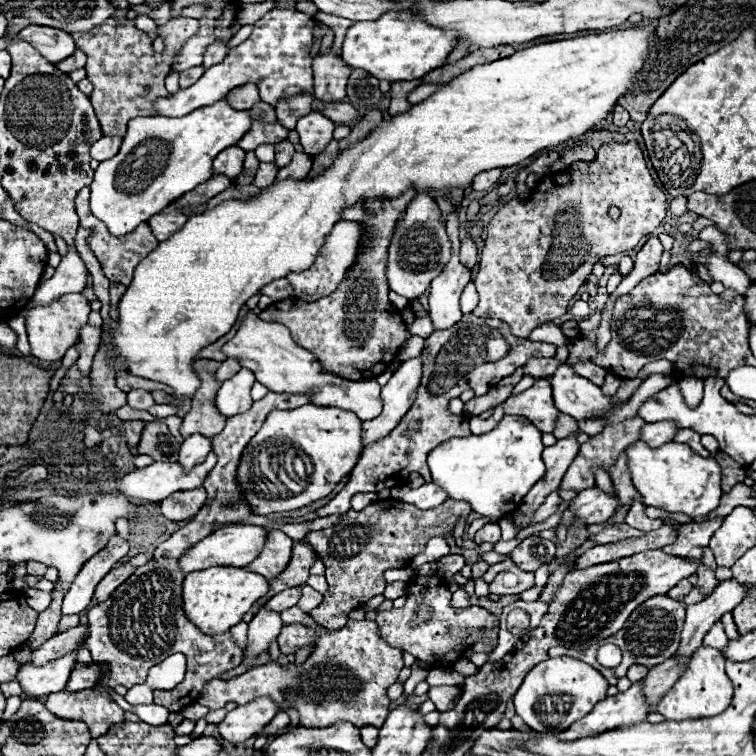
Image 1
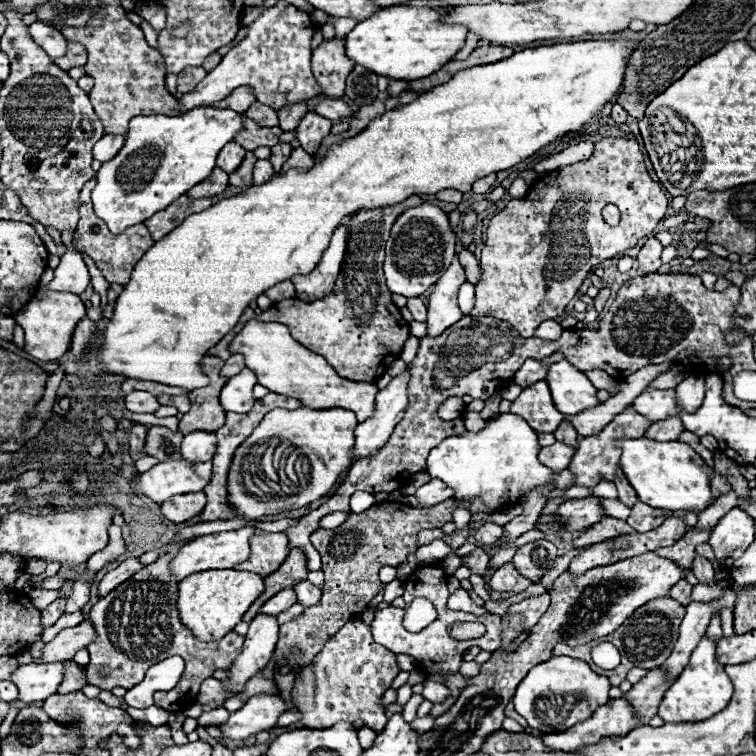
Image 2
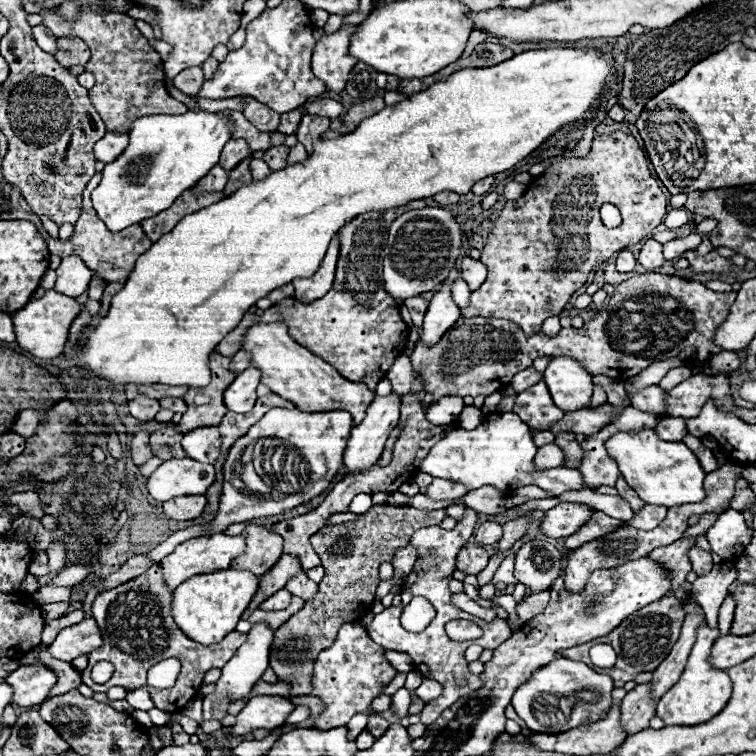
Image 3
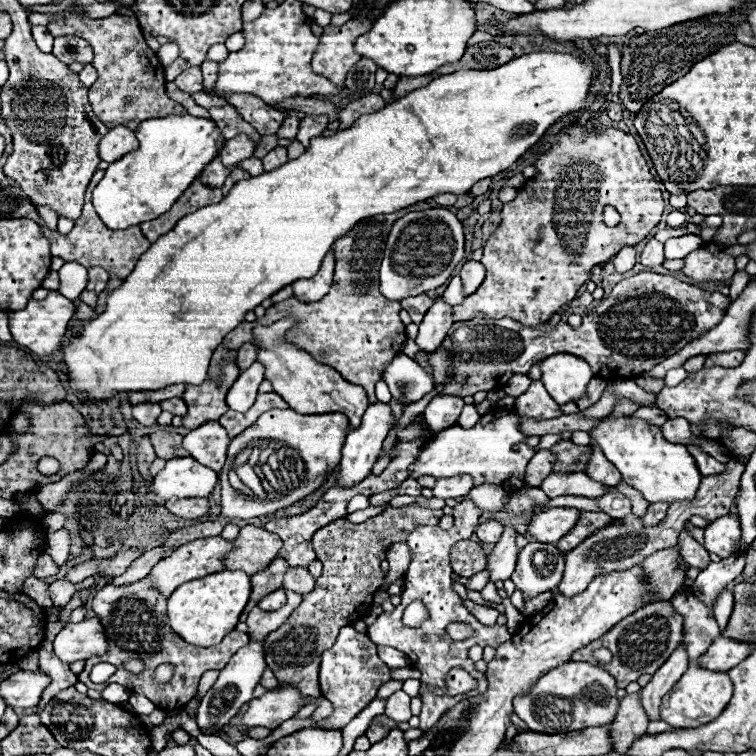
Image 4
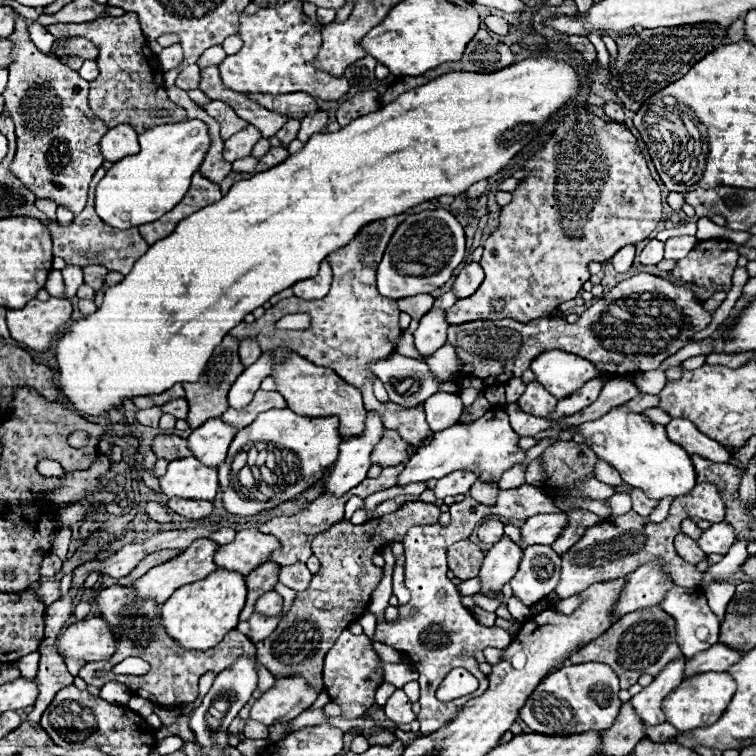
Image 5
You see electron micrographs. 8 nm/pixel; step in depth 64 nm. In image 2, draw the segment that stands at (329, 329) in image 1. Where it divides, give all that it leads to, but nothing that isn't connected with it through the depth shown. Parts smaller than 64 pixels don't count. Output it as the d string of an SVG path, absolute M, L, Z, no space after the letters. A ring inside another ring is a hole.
M410 196L404 202L394 204L394 206L360 210L354 218L346 222L350 228L348 254L346 254L344 266L340 270L340 276L332 294L312 304L306 304L298 298L280 300L260 315L247 307L238 324L214 348L209 349L207 354L227 360L232 355L228 350L230 342L248 320L280 322L290 328L292 338L296 342L324 356L324 360L338 372L338 376L348 378L348 380L360 380L360 382L376 382L382 376L382 372L398 358L404 342L410 338L408 322L402 318L400 310L390 300L392 292L388 290L384 274L382 274L384 246L388 242L394 220L406 208L418 206L420 202L422 202L420 196ZM366 372L372 372L372 374L366 374Z

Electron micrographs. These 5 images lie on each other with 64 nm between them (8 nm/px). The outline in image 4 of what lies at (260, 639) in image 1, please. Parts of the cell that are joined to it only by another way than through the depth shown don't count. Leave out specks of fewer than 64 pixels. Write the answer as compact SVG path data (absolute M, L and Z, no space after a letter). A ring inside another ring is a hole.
M250 638L250 642L242 650L238 650L234 654L234 658L230 658L230 662L220 670L220 676L218 676L216 684L202 698L202 704L200 704L198 716L196 716L198 726L200 728L212 726L214 728L212 734L218 734L220 728L224 728L228 724L228 720L232 716L236 716L238 708L242 704L246 704L246 702L252 700L252 690L260 682L264 670L266 670L266 662L264 662L264 640Z

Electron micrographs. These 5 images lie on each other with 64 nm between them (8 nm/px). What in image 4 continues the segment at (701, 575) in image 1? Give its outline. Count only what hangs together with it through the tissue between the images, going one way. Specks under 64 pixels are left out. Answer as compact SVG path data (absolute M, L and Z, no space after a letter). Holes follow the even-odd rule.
M684 530L680 536L678 536L678 546L682 550L682 558L686 560L688 566L692 568L700 568L704 570L708 564L710 564L710 554L708 550L704 550L688 530Z

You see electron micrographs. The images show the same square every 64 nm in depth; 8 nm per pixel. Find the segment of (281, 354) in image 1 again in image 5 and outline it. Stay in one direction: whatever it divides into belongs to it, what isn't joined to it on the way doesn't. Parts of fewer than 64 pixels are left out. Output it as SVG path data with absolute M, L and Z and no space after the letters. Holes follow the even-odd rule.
M288 314L286 318L280 318L276 322L278 330L304 330L310 326L310 316L308 314ZM288 352L280 362L274 362L272 374L276 382L276 392L284 396L288 408L300 416L338 416L340 418L340 434L342 438L358 436L364 430L366 408L362 402L360 390L342 382L338 374L330 368L314 366L308 358L298 356L296 352Z

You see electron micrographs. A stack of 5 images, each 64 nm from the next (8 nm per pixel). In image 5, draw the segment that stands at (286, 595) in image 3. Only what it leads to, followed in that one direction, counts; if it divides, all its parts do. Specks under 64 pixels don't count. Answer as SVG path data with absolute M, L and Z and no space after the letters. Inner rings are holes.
M266 592L264 596L258 598L256 610L262 612L264 616L276 616L282 610L282 596L278 592Z

